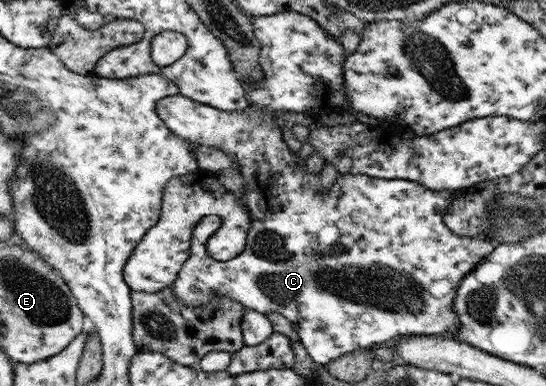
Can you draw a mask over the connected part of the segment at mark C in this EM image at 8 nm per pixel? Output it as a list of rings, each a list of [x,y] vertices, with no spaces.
[[[182,93],[173,96],[163,97],[158,101],[156,109],[159,116],[169,126],[174,134],[187,138],[188,141],[194,141],[200,146],[218,147],[222,152],[234,156],[235,167],[242,174],[245,190],[236,195],[239,201],[243,201],[247,205],[247,209],[251,210],[251,228],[248,228],[247,245],[242,253],[228,261],[218,261],[212,257],[209,250],[212,238],[218,237],[219,220],[217,216],[207,217],[203,223],[199,225],[196,232],[195,247],[191,251],[191,257],[183,265],[179,271],[178,279],[174,281],[175,296],[185,306],[203,306],[208,303],[214,296],[226,296],[227,298],[239,301],[246,310],[258,311],[258,313],[282,313],[286,319],[293,324],[293,329],[298,333],[300,341],[307,349],[308,356],[314,362],[322,365],[330,364],[358,349],[371,349],[372,347],[388,344],[393,339],[400,336],[443,336],[448,333],[458,332],[462,325],[459,325],[459,314],[454,310],[454,299],[458,295],[459,285],[468,273],[474,271],[476,265],[486,259],[488,255],[496,249],[497,244],[490,241],[478,240],[478,238],[469,238],[460,236],[451,230],[444,215],[450,208],[451,201],[455,199],[455,193],[450,189],[433,190],[427,186],[415,181],[405,179],[380,179],[368,177],[367,175],[340,174],[336,182],[328,191],[320,192],[320,173],[309,173],[304,169],[305,161],[298,159],[298,153],[290,151],[287,143],[283,138],[282,132],[278,129],[273,120],[273,113],[268,108],[248,105],[243,110],[238,111],[222,111],[209,105],[198,103],[193,99],[184,97]]]

